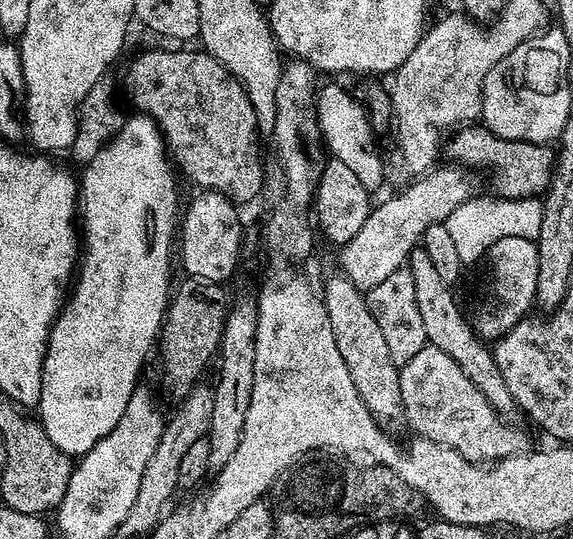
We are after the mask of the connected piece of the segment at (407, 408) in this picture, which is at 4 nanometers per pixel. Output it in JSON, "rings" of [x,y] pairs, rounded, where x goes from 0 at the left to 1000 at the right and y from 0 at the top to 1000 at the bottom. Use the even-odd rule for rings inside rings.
{"rings":[[[743,636],[742,646],[731,649],[731,657],[724,657],[724,664],[698,677],[696,685],[703,776],[728,800],[723,803],[729,811],[752,820],[766,820],[773,827],[808,842],[808,850],[827,857],[859,857],[876,853],[881,846],[901,846],[918,829],[914,805],[902,794],[887,794],[881,788],[883,781],[869,772],[857,753],[857,746],[850,746],[850,738],[843,738],[843,731],[832,722],[829,709],[822,709],[822,701],[815,701],[815,694],[808,694],[801,672],[794,672],[794,664],[787,664],[787,657],[777,657],[773,649],[756,638]]]}

